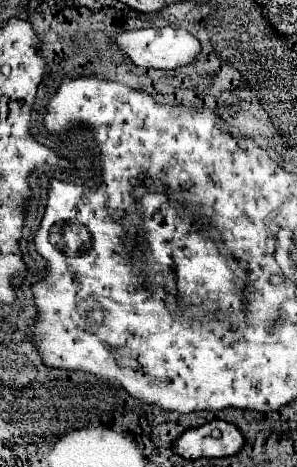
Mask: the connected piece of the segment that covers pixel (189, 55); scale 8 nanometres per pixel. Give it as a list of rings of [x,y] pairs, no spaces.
[[[162,27],[162,29],[136,29],[136,31],[120,31],[114,35],[114,43],[120,45],[120,51],[138,67],[154,67],[154,69],[176,69],[188,65],[200,53],[200,45],[196,37],[190,37],[186,29]]]

